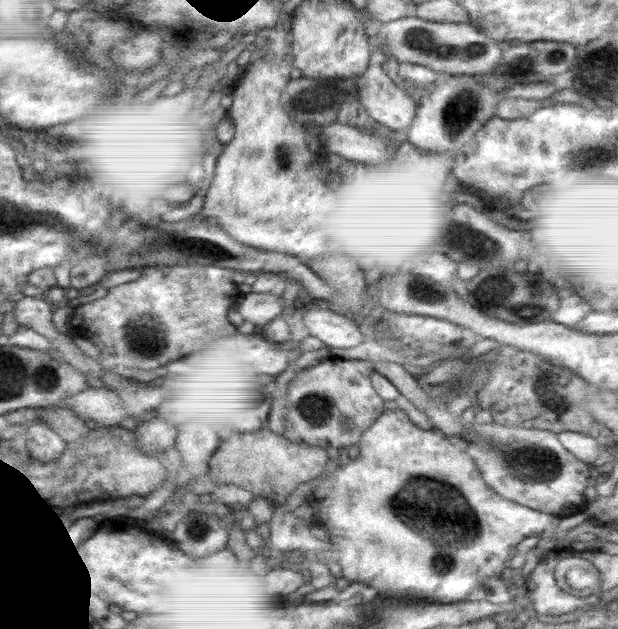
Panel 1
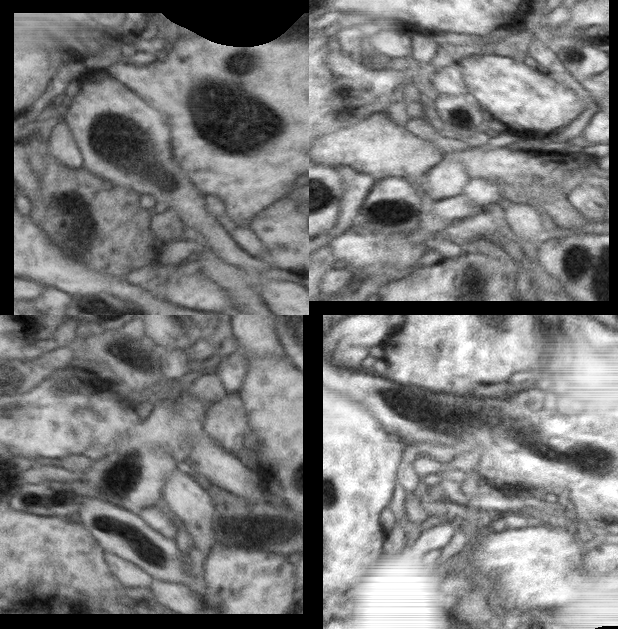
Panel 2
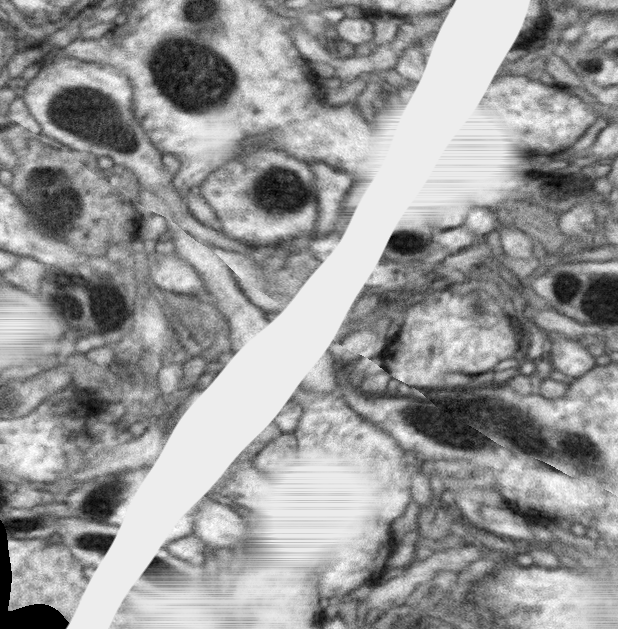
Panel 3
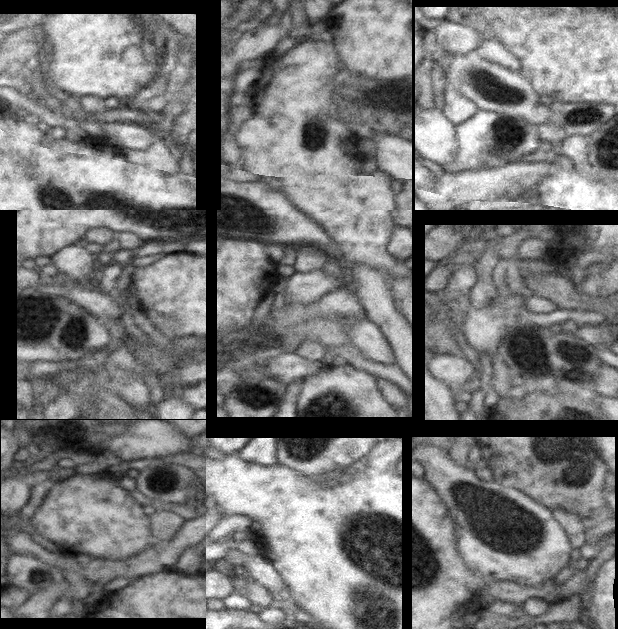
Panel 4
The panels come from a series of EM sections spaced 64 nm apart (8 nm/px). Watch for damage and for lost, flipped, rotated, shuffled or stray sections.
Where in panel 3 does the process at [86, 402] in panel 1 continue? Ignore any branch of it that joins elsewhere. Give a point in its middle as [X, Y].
[513, 243]

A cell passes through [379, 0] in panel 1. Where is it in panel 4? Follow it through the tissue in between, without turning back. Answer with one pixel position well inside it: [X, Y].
[459, 38]

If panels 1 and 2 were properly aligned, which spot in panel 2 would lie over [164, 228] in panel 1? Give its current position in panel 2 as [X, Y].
[441, 435]

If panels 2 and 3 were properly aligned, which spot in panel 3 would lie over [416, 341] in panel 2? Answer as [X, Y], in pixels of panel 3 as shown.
[411, 347]

